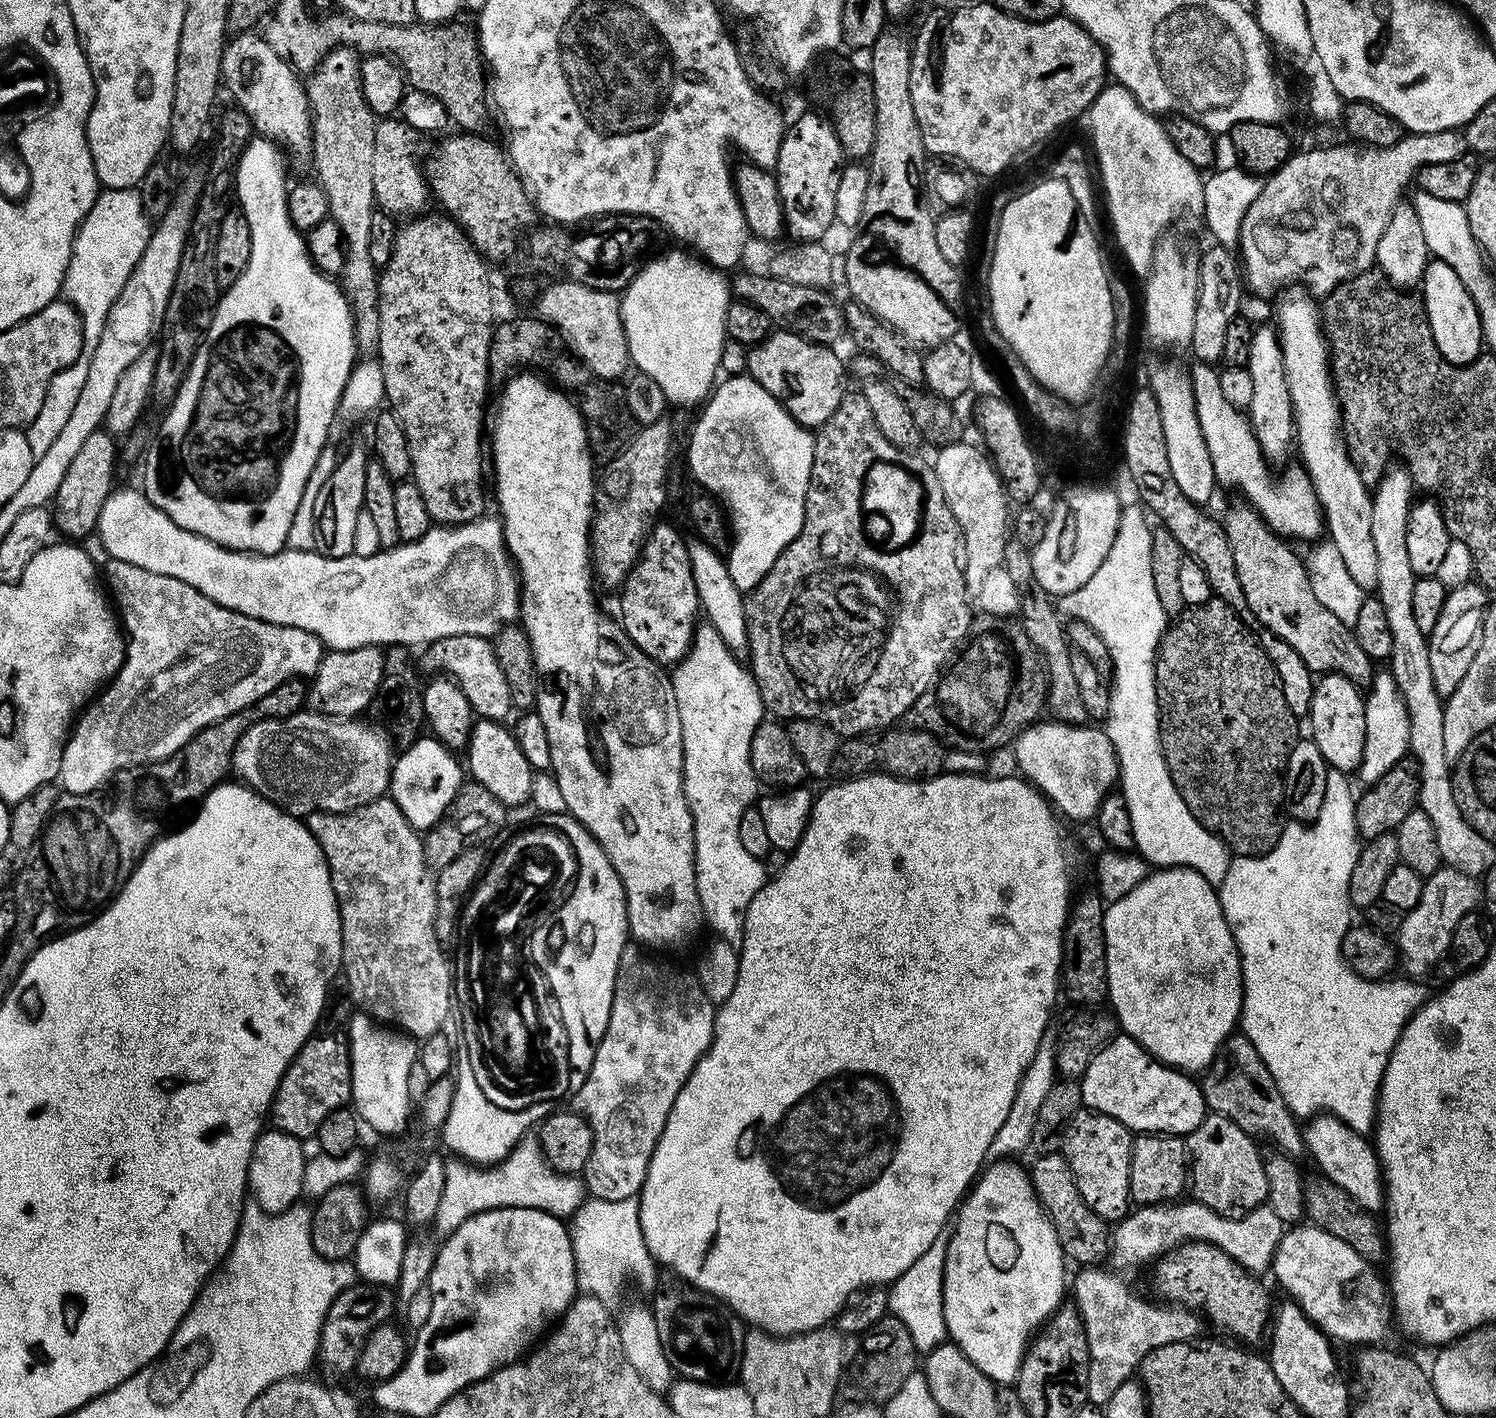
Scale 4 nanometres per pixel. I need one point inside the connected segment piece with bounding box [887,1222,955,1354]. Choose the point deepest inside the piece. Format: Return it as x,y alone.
916,1298

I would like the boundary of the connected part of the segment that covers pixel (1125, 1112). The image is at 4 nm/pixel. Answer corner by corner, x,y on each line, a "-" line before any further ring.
1117,1034
1103,1050
1090,1062
1084,1075
1078,1081
1078,1095
1085,1109
1101,1112
1118,1122
1122,1122
1133,1133
1171,1132
1174,1136
1184,1136
1193,1132
1206,1115
1204,1093
1201,1085
1196,1084
1191,1075
1170,1068
1161,1060
1155,1060
1134,1038

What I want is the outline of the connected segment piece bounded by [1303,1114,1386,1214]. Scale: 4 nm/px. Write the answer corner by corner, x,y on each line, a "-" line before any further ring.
1317,1114
1307,1121
1303,1129
1304,1146
1307,1155
1321,1168
1327,1179
1333,1180
1358,1206
1376,1214
1385,1207
1386,1185
1380,1170
1380,1158
1376,1155
1375,1147
1370,1143
1367,1135
1355,1132
1346,1122
1336,1116

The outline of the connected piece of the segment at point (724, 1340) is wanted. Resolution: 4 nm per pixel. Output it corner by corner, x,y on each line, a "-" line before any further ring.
680,1290
676,1292
676,1304
672,1304
672,1308
668,1310
668,1312
672,1312
672,1316
666,1320
666,1322
670,1322
670,1324
666,1324
666,1326
658,1326
658,1335
662,1342
662,1350
665,1351
666,1358
669,1360
669,1366
671,1366
673,1373
677,1377
693,1380
694,1382
698,1382
701,1384
718,1384
721,1386
731,1385
733,1382
739,1381
740,1379
740,1371
742,1370
742,1350
744,1349
744,1334
746,1331
745,1325
742,1323
739,1316
736,1315
735,1312
732,1311
731,1308
728,1307
727,1304
722,1306
718,1306
718,1299
716,1299
716,1306
712,1306
712,1310
708,1310
708,1304
698,1304
696,1302
696,1296
692,1294
692,1298
690,1298
690,1302
688,1304
684,1304
684,1294
682,1294
682,1298
680,1298

